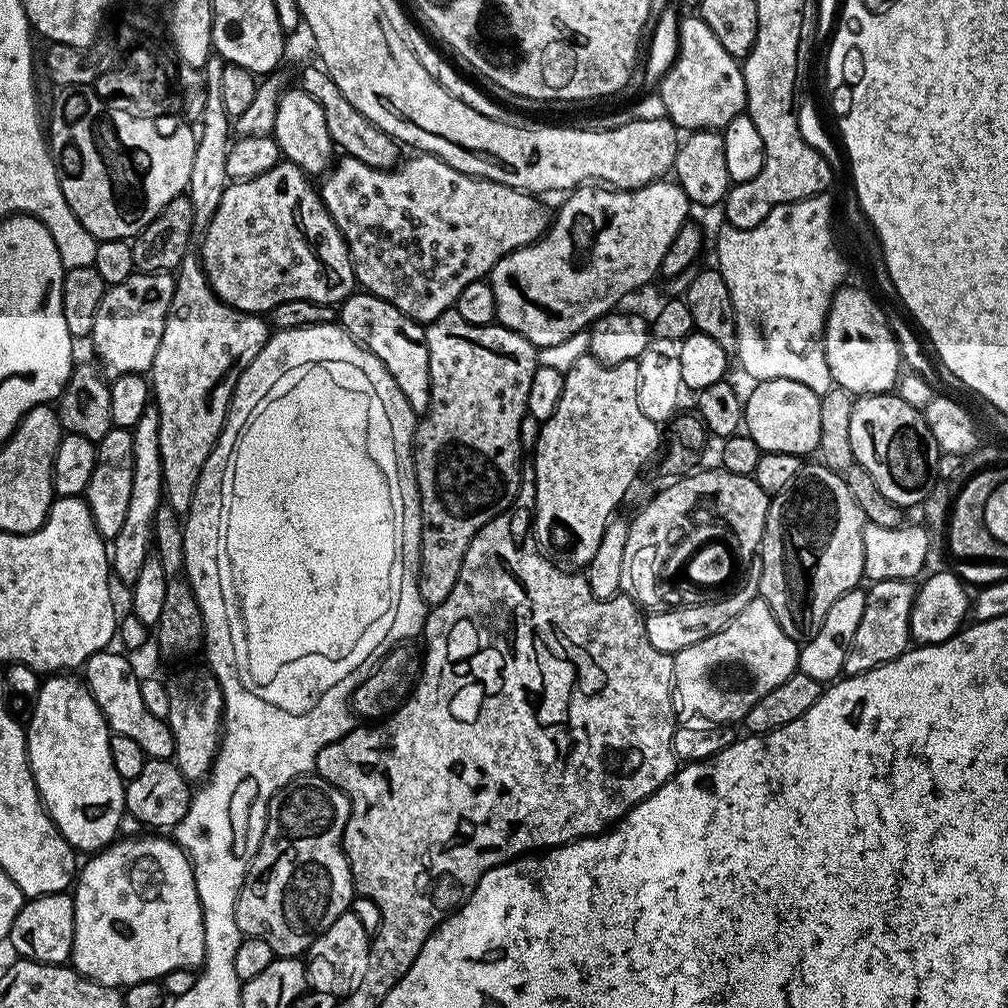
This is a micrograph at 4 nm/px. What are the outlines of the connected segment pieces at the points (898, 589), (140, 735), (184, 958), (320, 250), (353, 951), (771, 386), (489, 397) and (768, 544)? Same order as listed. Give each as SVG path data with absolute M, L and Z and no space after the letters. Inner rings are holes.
M878 580L867 589L866 610L854 633L844 663L844 676L857 676L880 664L890 662L907 652L912 640L910 610L916 597L917 585L911 580Z
M105 650L96 652L82 666L82 679L104 715L104 720L115 735L125 736L138 742L150 760L172 760L175 754L174 734L167 720L154 718L146 706L142 706L141 677L136 676L129 657L123 651Z
M144 834L148 836L140 836L137 840L117 839L106 848L101 848L99 852L89 855L88 860L83 861L82 867L79 869L78 875L74 881L74 942L72 943L72 954L70 957L71 967L77 972L82 973L86 978L90 978L94 982L104 984L108 988L123 989L130 984L137 984L143 980L159 981L170 970L182 970L190 968L199 969L204 962L204 915L202 914L202 906L198 898L198 890L194 882L194 870L192 864L188 860L188 855L184 853L184 849L176 843L175 839L166 837L164 834Z
M287 162L275 164L266 170L266 174L229 183L201 240L204 241L198 255L208 285L223 304L243 312L266 314L278 306L278 302L294 302L294 298L336 306L352 295L357 287L348 243L320 200L319 191L307 172Z
M352 911L344 912L324 932L317 936L306 953L306 978L309 987L316 992L330 993L335 997L349 995L355 986L361 982L362 977L366 974L365 965L368 964L369 950L371 948L371 937L369 932L358 921L358 916Z
M761 380L744 400L743 427L746 435L758 442L761 453L794 454L801 458L807 452L815 453L820 447L818 434L822 434L820 396L802 386L802 382L789 380Z
M455 310L438 314L424 328L424 345L430 354L430 406L416 421L416 432L412 435L412 469L416 475L416 489L420 495L420 577L418 578L418 594L422 594L425 605L435 606L446 602L446 594L454 586L458 578L458 570L462 566L462 558L478 530L490 522L498 514L512 507L520 489L522 473L520 473L520 423L526 420L527 398L530 393L530 382L533 381L538 367L538 349L522 334L505 328L499 322L491 324L471 324Z
M819 462L805 463L794 482L790 482L790 486L786 486L786 490L777 496L771 497L766 514L766 530L758 553L759 599L767 602L774 618L778 618L778 626L786 630L790 639L803 642L814 638L814 634L818 634L818 626L822 626L822 618L826 618L826 610L830 610L830 606L834 606L842 594L865 579L862 558L862 530L865 523L862 510L858 510L858 502L854 502L843 475Z

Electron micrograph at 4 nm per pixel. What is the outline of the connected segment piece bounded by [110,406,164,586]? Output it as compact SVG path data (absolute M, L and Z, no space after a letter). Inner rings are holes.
M154 406L138 418L135 428L131 429L134 438L134 486L130 489L130 506L126 510L126 519L122 521L122 530L110 542L110 568L115 579L131 586L142 571L142 562L150 555L153 547L152 523L155 511L162 503L164 483L162 482L162 462L158 450L158 410Z

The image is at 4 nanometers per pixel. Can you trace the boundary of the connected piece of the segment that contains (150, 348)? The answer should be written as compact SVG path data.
M135 271L130 278L126 278L126 282L113 284L105 291L90 337L92 348L96 351L95 359L105 377L151 373L154 354L158 354L158 342L162 342L162 330L175 285L172 272Z

